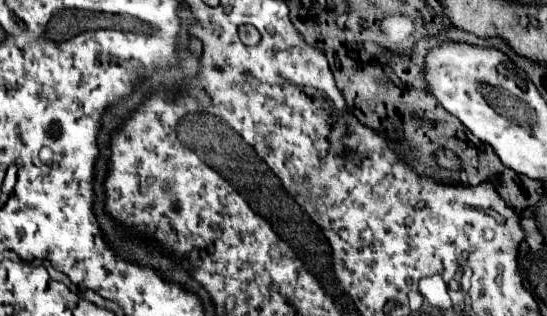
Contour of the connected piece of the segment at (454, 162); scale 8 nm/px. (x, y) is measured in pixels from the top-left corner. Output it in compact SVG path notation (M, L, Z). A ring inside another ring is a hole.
M439 150L439 152L437 152L437 162L439 162L443 168L447 168L447 170L461 172L459 158L457 158L453 152L443 152L443 150Z

